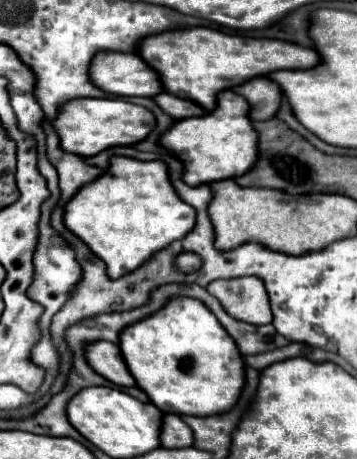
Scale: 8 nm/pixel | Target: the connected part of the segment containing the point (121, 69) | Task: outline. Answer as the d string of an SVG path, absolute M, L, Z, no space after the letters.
M101 52L93 56L89 80L107 94L149 96L163 92L157 72L153 72L137 54Z

